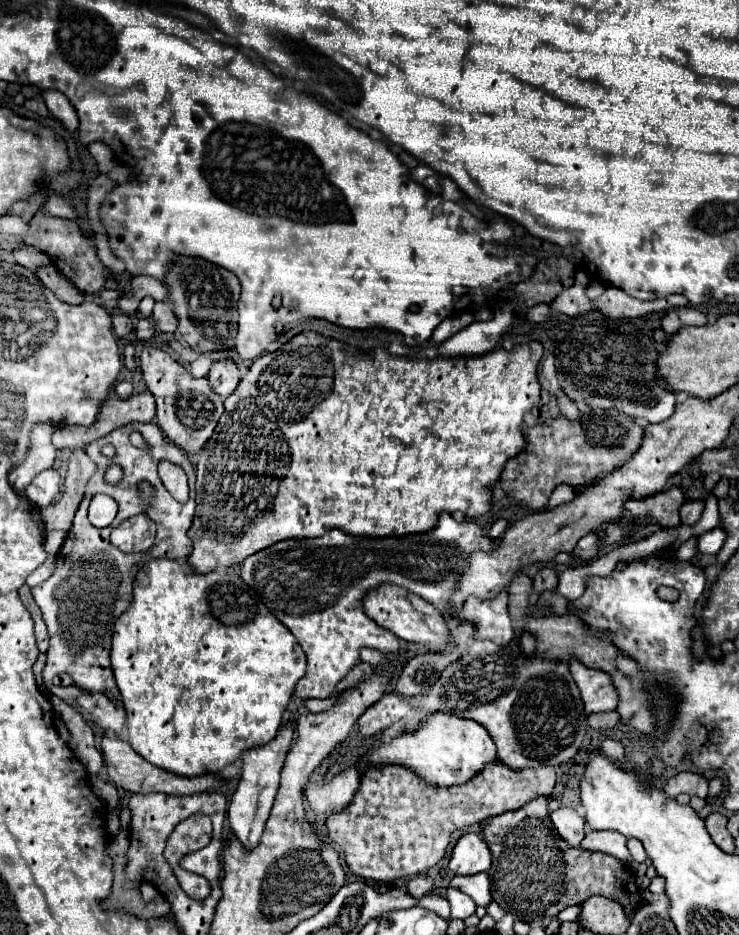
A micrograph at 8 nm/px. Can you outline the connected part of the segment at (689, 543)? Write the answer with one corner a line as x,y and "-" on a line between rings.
693,536
688,539
676,553
676,557
681,561
689,561
696,555
696,538

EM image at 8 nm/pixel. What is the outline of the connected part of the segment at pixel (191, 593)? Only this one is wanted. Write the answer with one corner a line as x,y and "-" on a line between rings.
152,560
136,574
134,600
132,600
130,608
114,624
110,660
112,660
112,672
116,678
116,686
122,694
124,708
128,714
130,746
142,758
150,760
150,764
166,768
166,770
170,770
174,774
182,774
182,776
202,776
202,774
220,772
228,764
236,762
244,752
248,752
256,746
268,744
280,728
284,710
294,694
296,682
306,674
306,654
294,640
294,634
268,612
268,608
262,604
262,600
250,590
250,586
238,574
224,572
224,578
222,578
222,572
218,572
218,570
210,572
210,574
194,574
182,562
174,562
174,560

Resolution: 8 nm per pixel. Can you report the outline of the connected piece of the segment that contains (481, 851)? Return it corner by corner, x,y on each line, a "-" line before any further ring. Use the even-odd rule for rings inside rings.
466,832
456,842
448,868
454,874
478,874
478,872
486,872
490,864
492,864
492,856
482,836

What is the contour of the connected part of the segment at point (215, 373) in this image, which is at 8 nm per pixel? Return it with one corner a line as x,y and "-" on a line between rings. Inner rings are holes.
222,358
212,364
212,368
208,372
208,380
210,380
212,390
216,394
220,394
222,398
226,398
240,384
240,370
232,358

